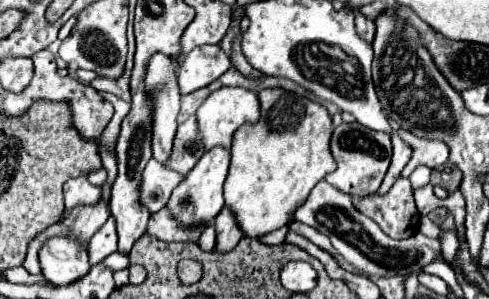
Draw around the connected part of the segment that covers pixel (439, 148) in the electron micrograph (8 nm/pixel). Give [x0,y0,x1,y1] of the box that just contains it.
[397,130,449,176]

